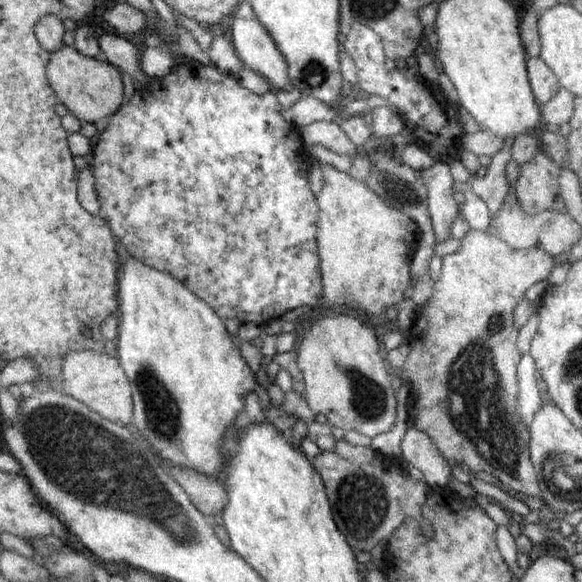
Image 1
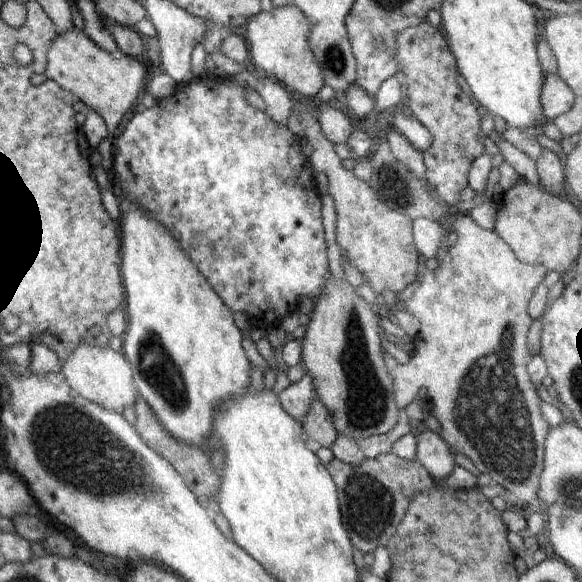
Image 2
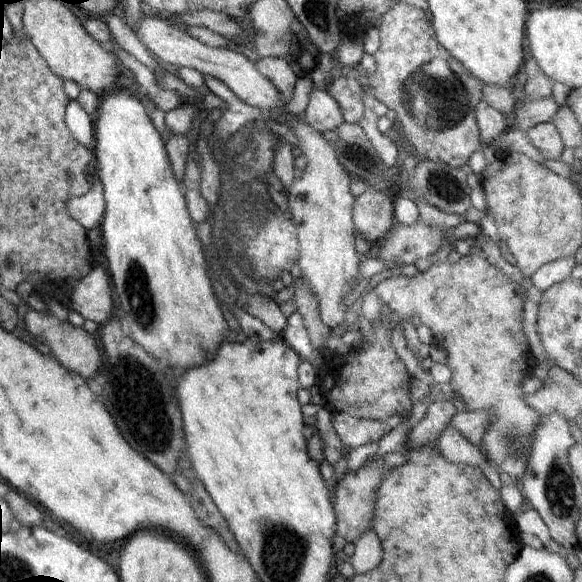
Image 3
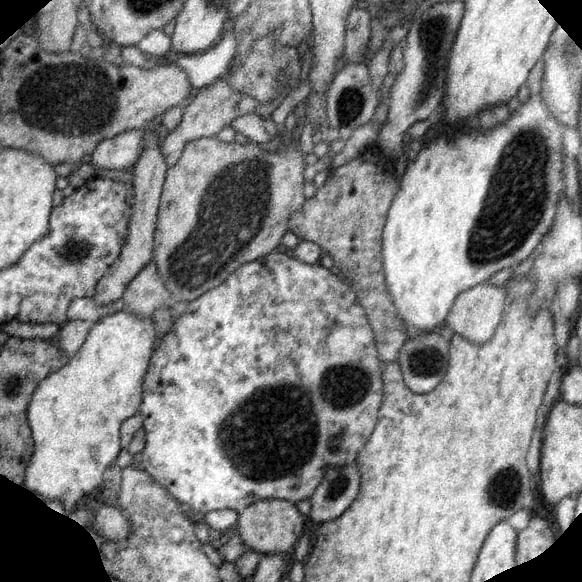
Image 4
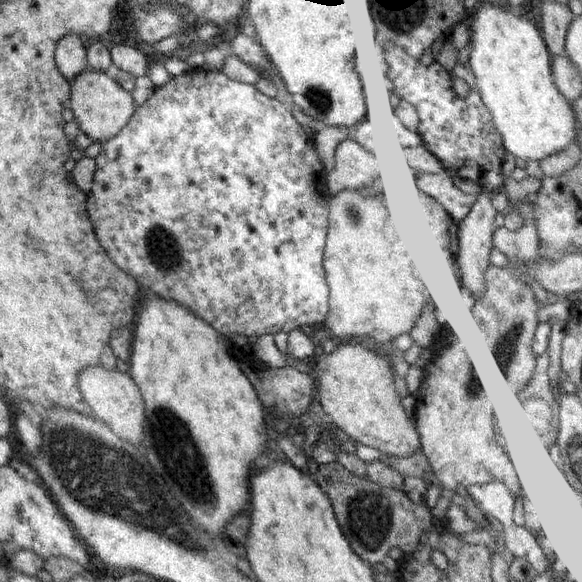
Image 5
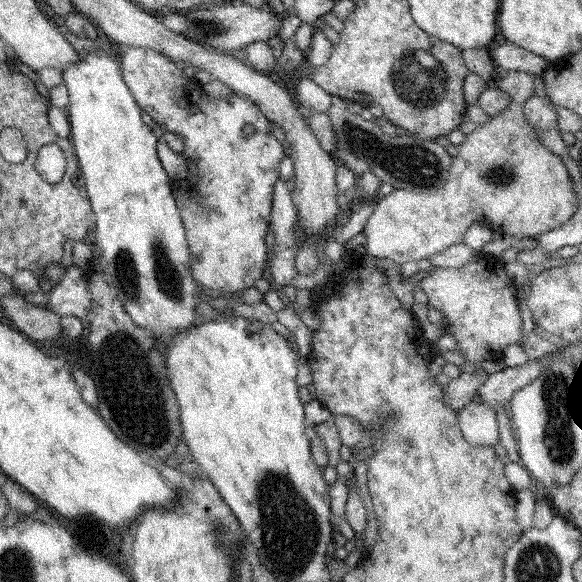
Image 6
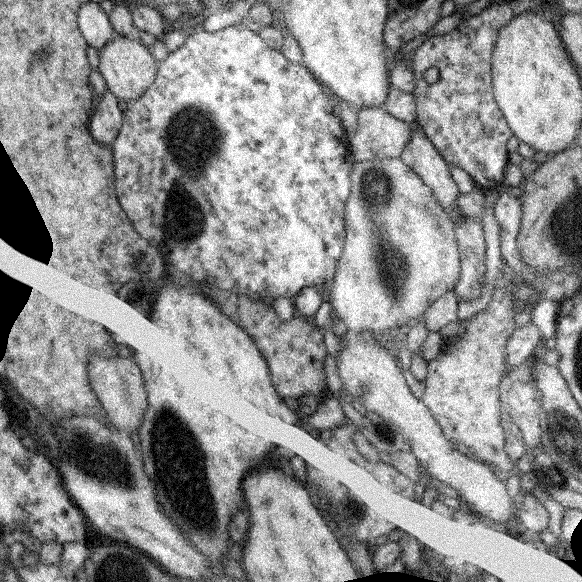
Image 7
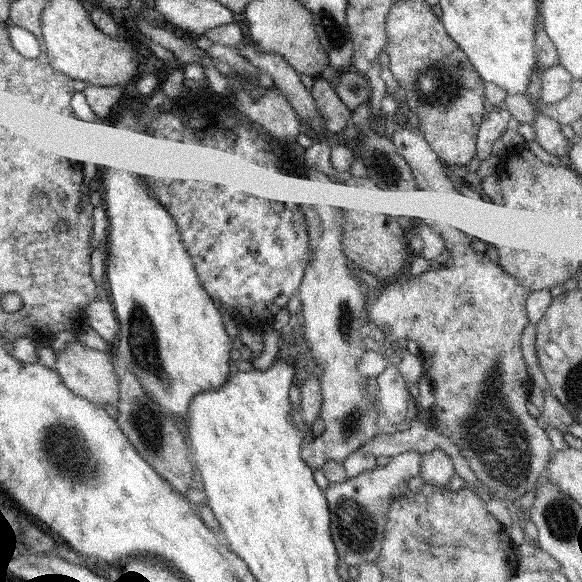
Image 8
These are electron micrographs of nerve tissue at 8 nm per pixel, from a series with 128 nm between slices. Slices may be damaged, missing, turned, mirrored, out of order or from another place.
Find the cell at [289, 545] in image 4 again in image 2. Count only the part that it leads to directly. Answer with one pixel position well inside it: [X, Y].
[109, 85]

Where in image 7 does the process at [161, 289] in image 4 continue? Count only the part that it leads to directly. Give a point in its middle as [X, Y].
[380, 137]

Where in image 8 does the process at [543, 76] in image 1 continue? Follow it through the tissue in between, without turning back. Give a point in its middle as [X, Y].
[556, 83]

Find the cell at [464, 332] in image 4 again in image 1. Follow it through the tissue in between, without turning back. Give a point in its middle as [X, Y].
[95, 379]

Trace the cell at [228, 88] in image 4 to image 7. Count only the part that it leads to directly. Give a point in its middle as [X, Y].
[470, 236]

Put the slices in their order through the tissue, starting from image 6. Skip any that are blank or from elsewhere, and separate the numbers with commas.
6, 3, 8, 2, 1, 5, 7, 4

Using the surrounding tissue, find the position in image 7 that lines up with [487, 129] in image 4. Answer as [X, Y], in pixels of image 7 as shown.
[256, 533]

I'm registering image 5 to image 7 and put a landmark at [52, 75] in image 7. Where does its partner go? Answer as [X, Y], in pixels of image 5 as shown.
[30, 130]

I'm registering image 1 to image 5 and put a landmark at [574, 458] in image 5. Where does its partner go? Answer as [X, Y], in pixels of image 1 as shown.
[547, 457]

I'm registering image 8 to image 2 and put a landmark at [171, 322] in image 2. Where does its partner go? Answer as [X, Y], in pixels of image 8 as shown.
[167, 337]

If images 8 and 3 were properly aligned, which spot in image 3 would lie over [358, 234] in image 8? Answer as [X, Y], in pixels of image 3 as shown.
[360, 224]

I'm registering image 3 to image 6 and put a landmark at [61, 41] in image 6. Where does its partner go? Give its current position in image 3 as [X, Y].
[77, 39]

